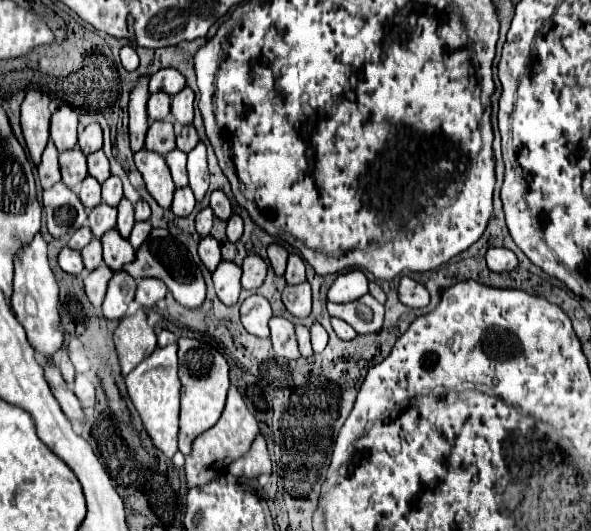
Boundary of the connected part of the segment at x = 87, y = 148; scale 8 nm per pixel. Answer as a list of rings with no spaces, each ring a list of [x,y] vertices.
[[[98,123],[86,125],[78,133],[78,145],[86,155],[92,153],[92,151],[98,151],[102,147],[102,129],[100,129],[100,125]]]

